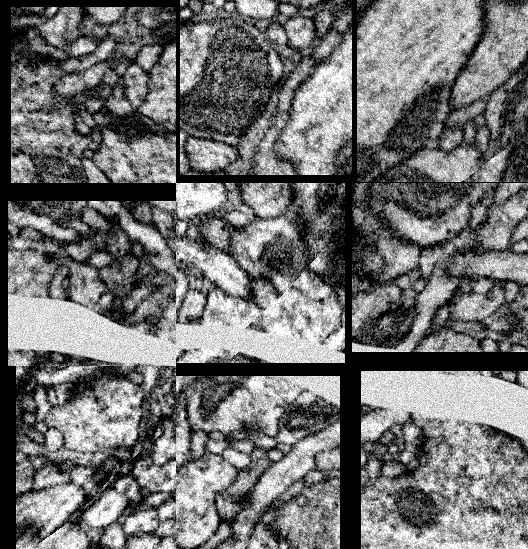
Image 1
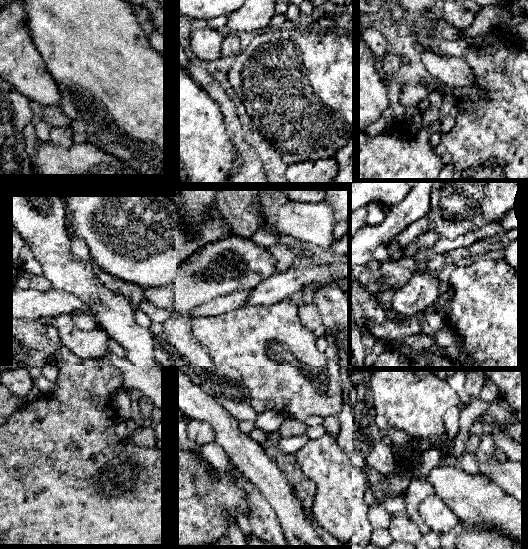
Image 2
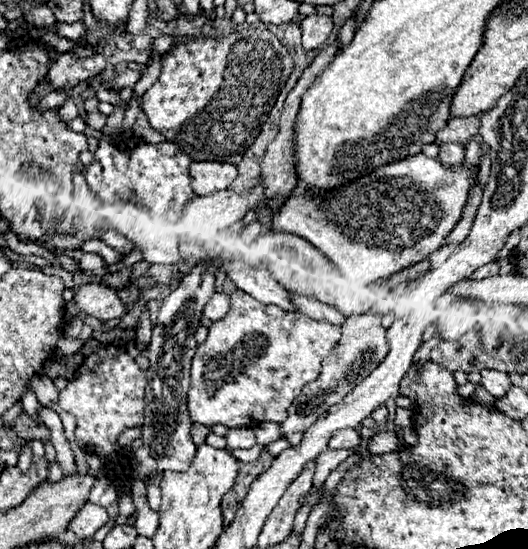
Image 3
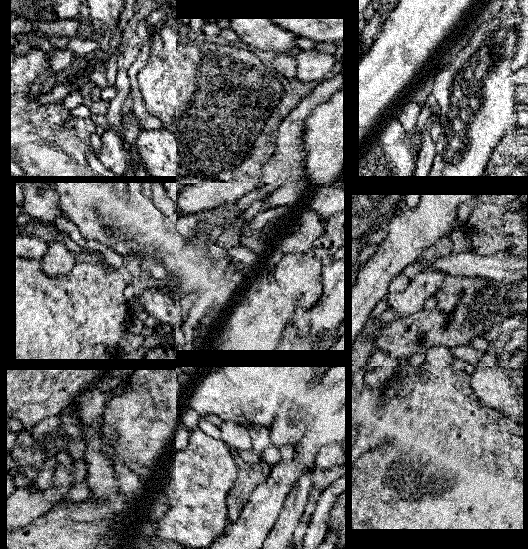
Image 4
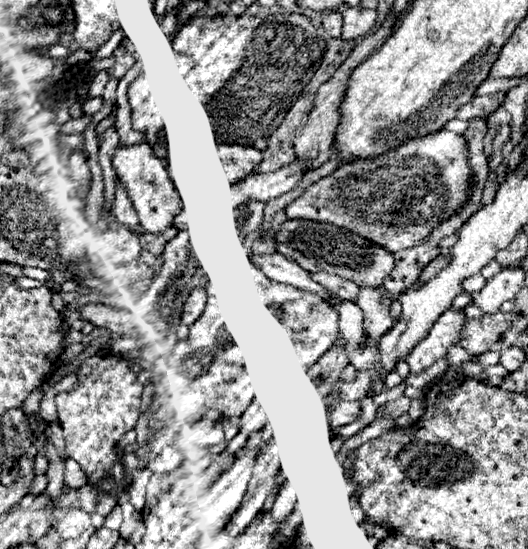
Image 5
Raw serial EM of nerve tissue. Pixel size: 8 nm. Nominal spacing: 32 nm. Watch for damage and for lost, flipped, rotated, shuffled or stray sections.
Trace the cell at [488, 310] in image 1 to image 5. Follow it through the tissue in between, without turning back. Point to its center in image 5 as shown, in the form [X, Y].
[503, 287]

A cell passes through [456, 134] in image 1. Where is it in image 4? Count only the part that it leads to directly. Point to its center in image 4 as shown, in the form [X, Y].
[409, 115]

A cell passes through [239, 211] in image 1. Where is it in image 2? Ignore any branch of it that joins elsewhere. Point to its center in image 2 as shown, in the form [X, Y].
[264, 239]

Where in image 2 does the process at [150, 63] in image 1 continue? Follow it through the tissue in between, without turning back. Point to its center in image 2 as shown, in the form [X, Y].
[378, 46]

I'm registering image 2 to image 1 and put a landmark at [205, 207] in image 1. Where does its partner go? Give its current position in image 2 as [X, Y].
[303, 233]

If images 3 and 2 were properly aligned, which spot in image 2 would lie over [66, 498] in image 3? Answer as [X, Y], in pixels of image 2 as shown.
[461, 493]

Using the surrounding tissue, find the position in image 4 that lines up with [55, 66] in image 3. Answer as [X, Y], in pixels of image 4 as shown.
[58, 62]

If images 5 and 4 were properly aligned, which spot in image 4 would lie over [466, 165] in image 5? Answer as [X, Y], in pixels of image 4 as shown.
[401, 147]

